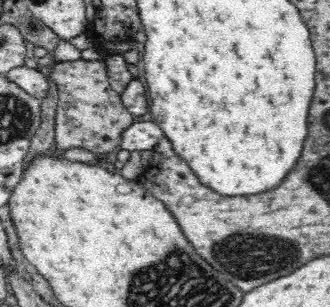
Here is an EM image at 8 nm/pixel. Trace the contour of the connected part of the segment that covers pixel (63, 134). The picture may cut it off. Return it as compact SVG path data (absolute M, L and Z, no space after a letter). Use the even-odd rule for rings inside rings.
M81 58L50 66L38 65L38 69L57 88L55 146L64 150L74 146L84 147L96 155L114 150L124 130L132 124L134 115L126 109L121 94L111 87L105 61Z

